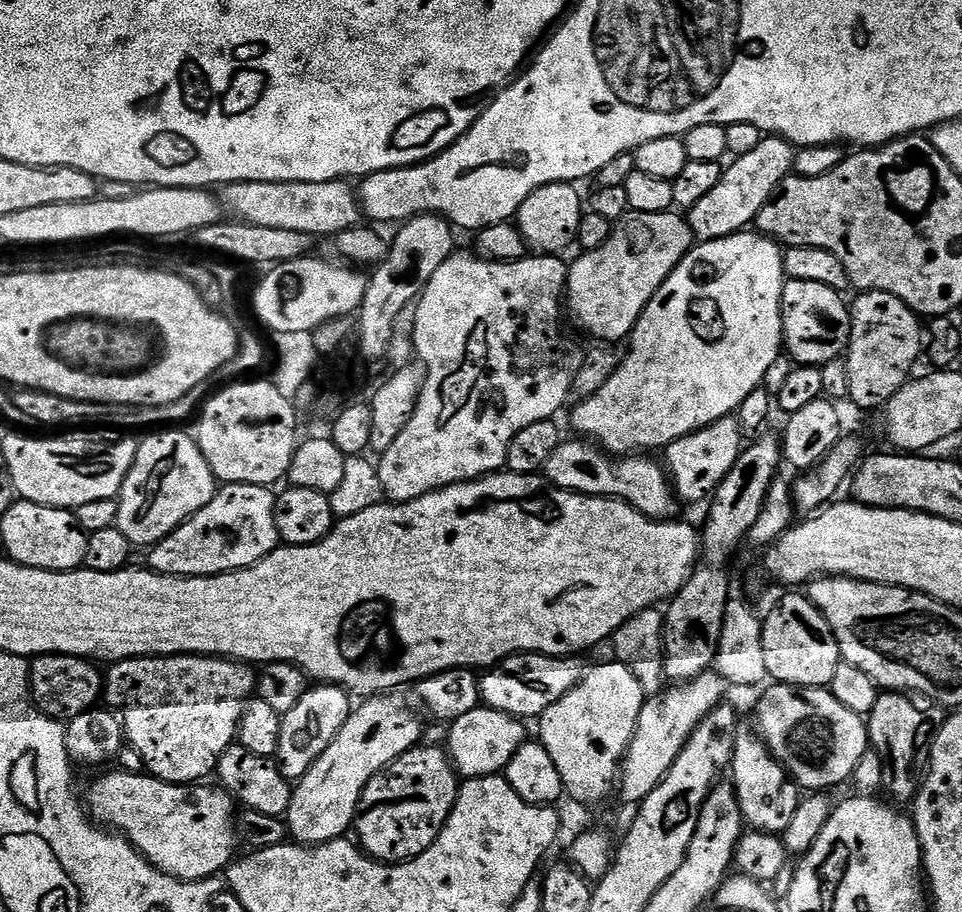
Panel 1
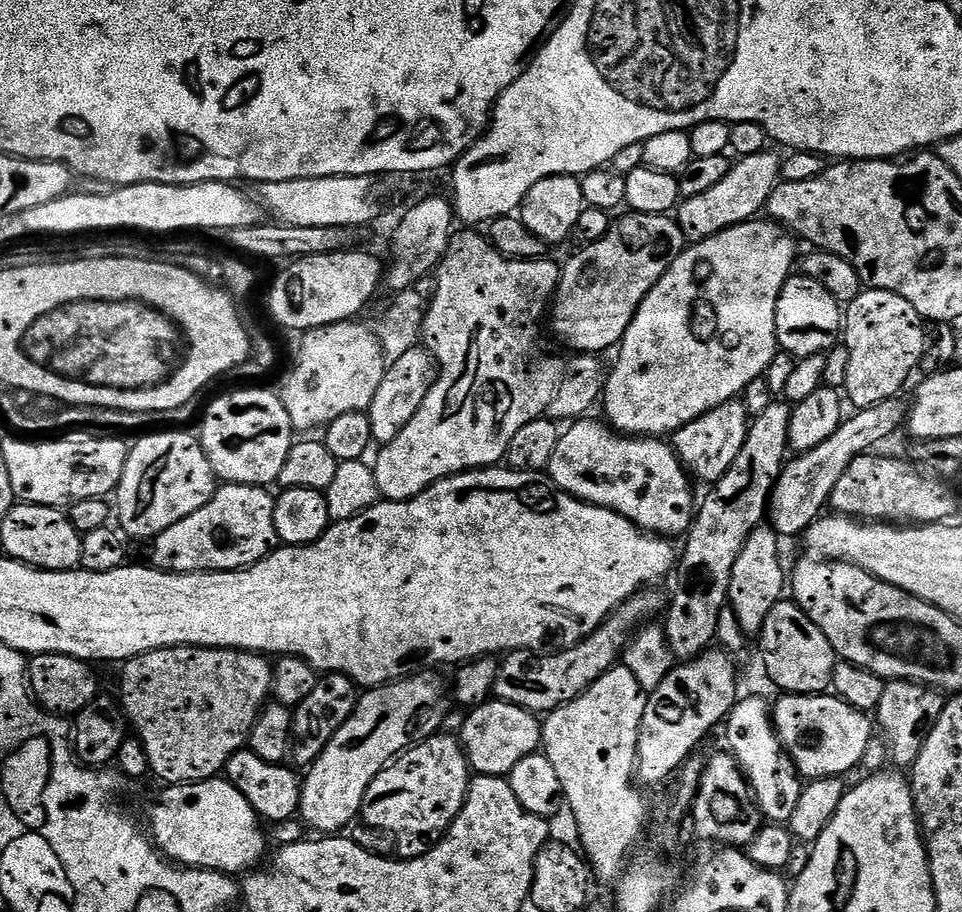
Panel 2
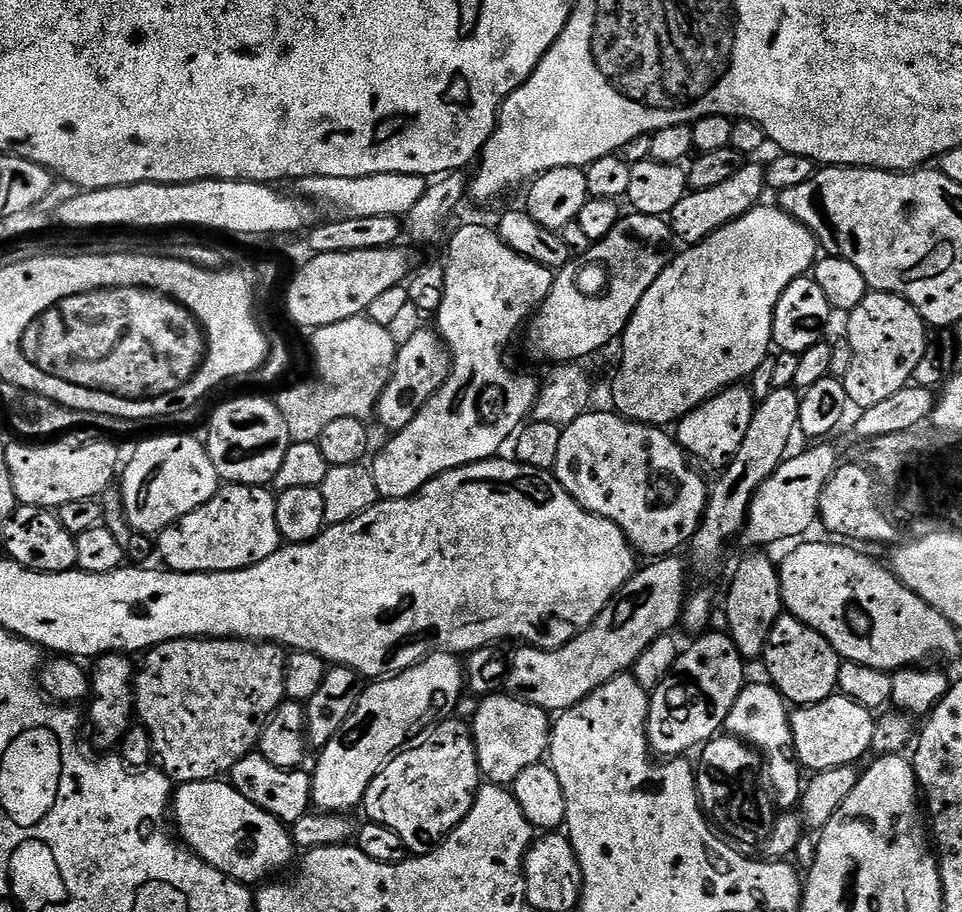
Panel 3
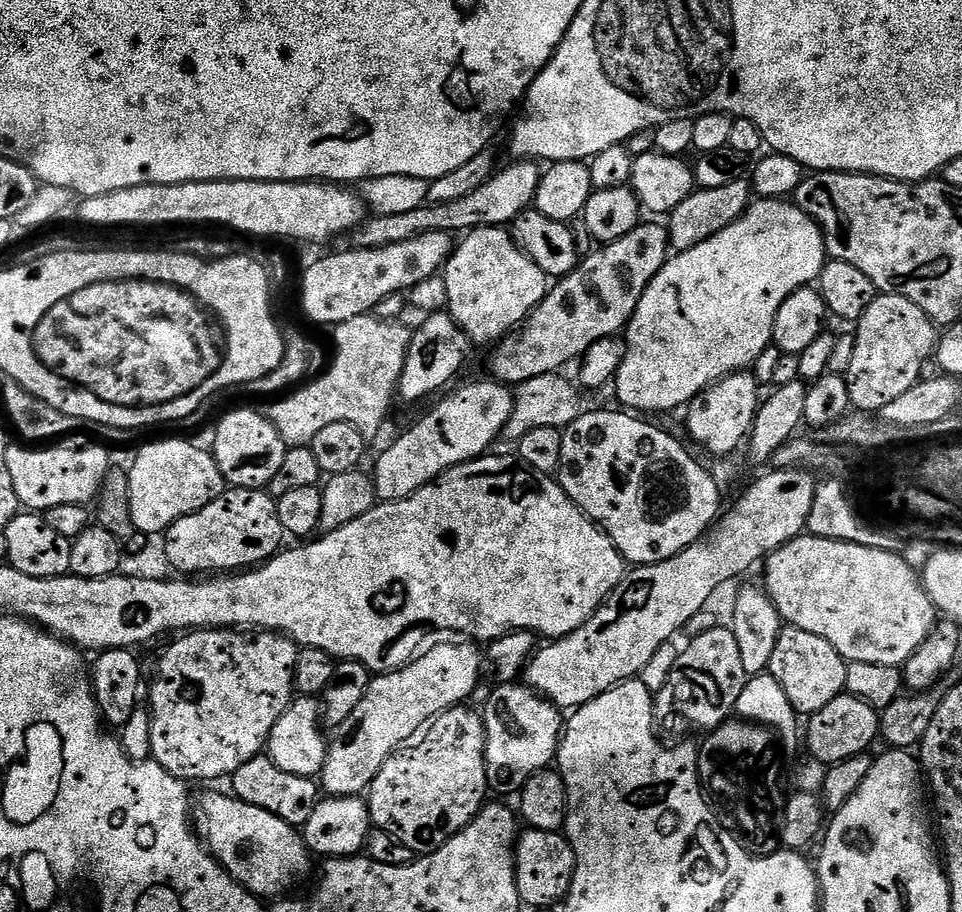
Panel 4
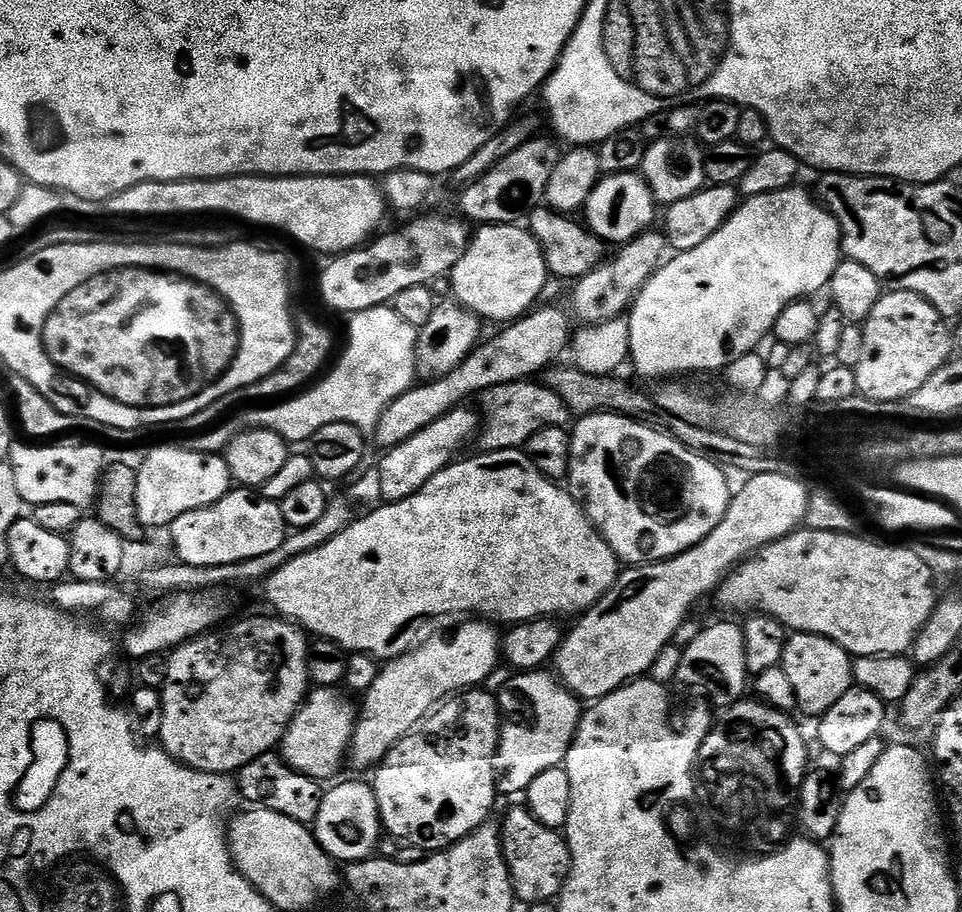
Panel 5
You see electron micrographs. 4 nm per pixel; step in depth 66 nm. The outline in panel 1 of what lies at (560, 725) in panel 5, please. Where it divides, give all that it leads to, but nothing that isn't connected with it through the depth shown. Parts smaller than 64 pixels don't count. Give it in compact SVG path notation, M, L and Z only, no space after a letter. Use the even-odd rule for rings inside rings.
M483 706L470 710L470 714L462 714L462 718L451 721L448 730L446 751L453 768L464 778L503 773L510 758L514 758L516 751L526 742L524 724L523 719Z

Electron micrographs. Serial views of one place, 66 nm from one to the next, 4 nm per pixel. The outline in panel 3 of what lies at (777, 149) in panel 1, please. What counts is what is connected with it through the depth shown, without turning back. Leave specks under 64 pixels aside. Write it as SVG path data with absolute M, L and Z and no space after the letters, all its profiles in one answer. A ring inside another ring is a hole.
M752 162L745 163L738 174L734 174L734 178L729 178L727 182L710 186L710 190L689 191L670 213L672 235L679 243L681 240L684 246L700 244L722 226L734 222L739 216L745 216L750 209L757 207L761 203L760 195L763 192L766 192L764 168Z

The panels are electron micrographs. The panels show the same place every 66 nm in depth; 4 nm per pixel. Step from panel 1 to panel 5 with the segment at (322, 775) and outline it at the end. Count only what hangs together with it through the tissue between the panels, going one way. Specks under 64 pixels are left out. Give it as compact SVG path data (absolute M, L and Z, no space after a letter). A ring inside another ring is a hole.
M479 618L460 622L453 632L444 632L441 636L432 636L421 648L405 651L404 655L389 660L381 667L374 678L374 686L363 693L356 718L356 729L352 731L352 742L347 759L356 768L375 769L380 761L388 755L388 751L400 741L403 736L413 731L433 711L434 706L465 691L483 685L484 679L501 663L502 636L495 632L491 623Z

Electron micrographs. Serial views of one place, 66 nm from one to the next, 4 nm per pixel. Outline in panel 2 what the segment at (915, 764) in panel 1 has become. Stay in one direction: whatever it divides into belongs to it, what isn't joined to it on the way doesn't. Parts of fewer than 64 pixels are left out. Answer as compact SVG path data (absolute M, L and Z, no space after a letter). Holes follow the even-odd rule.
M890 680L885 683L882 702L878 702L874 720L879 731L880 728L884 731L881 733L891 749L891 763L897 769L908 770L915 764L930 730L934 730L942 714L945 703L945 693L937 692L934 688L925 688L912 680Z

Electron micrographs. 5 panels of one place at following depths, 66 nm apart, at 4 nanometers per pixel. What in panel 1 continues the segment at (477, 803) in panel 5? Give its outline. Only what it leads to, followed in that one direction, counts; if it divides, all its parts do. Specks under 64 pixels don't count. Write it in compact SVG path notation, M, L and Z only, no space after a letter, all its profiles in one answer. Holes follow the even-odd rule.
M417 746L402 754L374 777L360 796L354 821L359 847L381 862L403 862L421 856L440 837L450 810L454 810L460 785L443 747Z

